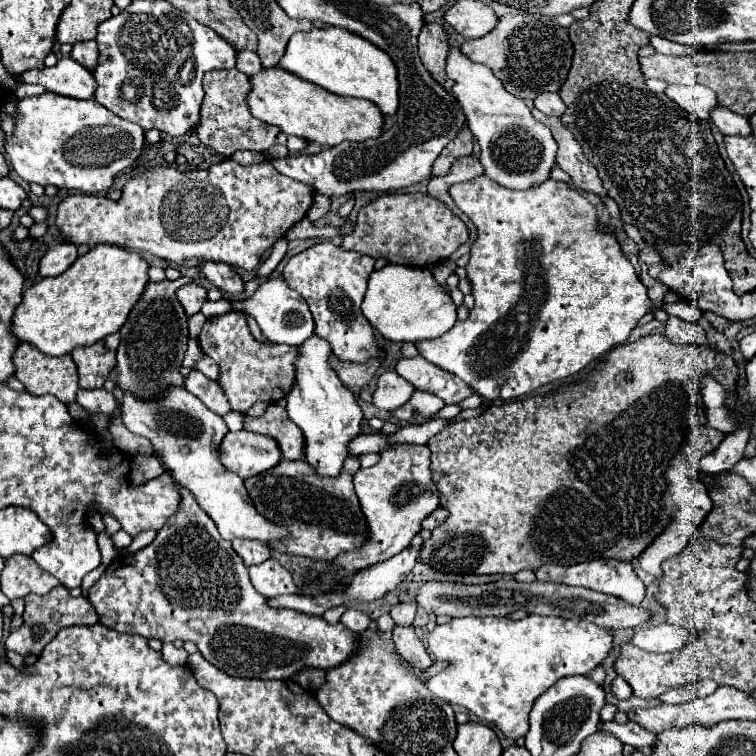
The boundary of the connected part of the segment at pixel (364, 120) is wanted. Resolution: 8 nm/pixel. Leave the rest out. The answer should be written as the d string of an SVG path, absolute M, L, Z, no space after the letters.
M263 67L249 77L251 91L247 93L247 107L255 119L279 127L287 135L303 137L305 141L321 145L339 145L343 141L365 141L381 133L383 115L377 105L365 99L339 97L283 71L281 67Z

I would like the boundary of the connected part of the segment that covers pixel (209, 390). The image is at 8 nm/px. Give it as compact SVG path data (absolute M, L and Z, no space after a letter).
M193 371L189 377L185 377L185 389L197 395L217 415L225 415L231 411L227 395L223 395L223 387L219 387L217 381L203 377L199 371Z

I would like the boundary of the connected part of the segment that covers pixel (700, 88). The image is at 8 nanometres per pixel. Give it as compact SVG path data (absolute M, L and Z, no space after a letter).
M669 85L665 95L699 119L709 119L711 111L717 107L715 93L705 85Z

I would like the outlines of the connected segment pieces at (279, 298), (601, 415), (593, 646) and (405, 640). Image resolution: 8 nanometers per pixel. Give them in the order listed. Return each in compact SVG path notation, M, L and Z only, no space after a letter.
M271 279L271 281L265 281L253 297L245 299L245 301L239 301L239 299L233 299L231 301L233 309L235 311L243 311L247 315L251 315L257 325L261 327L261 333L271 341L271 343L285 343L285 345L299 345L303 343L305 339L309 339L313 335L313 317L309 313L309 307L307 303L303 303L303 299L299 297L297 291L293 291L283 279Z
M653 333L647 337L641 337L633 343L623 343L615 349L611 349L605 359L597 361L595 373L583 377L577 383L561 385L559 389L545 393L545 395L531 395L519 401L511 401L505 405L493 405L479 417L451 423L441 433L433 435L429 439L431 449L431 473L433 481L439 491L441 507L449 511L449 517L431 531L431 537L423 543L419 561L431 565L437 571L443 573L459 573L459 575L515 575L523 569L539 569L541 565L573 565L593 559L625 559L633 561L641 555L641 551L663 531L667 525L667 507L669 507L669 519L673 511L673 499L671 491L667 489L667 471L671 465L685 467L695 465L701 457L709 455L717 445L723 441L723 433L705 427L705 415L703 415L703 397L699 393L699 375L703 371L709 371L723 387L735 389L737 385L737 367L733 365L733 359L729 355L723 355L721 351L713 347L699 347L699 345L675 345L665 335Z
M527 615L519 621L507 621L505 617L451 619L445 625L437 625L427 635L429 651L437 659L445 659L451 663L451 667L431 677L427 681L427 687L435 697L451 705L465 707L479 719L493 723L505 733L505 737L519 739L519 737L525 737L529 731L529 711L533 707L533 701L563 677L591 673L607 657L611 649L611 639L613 637L609 635L607 629L601 629L587 621L571 621L563 617Z
M395 627L393 641L397 645L397 653L405 657L413 667L419 667L419 669L431 667L431 657L425 651L423 643L417 639L413 627Z

